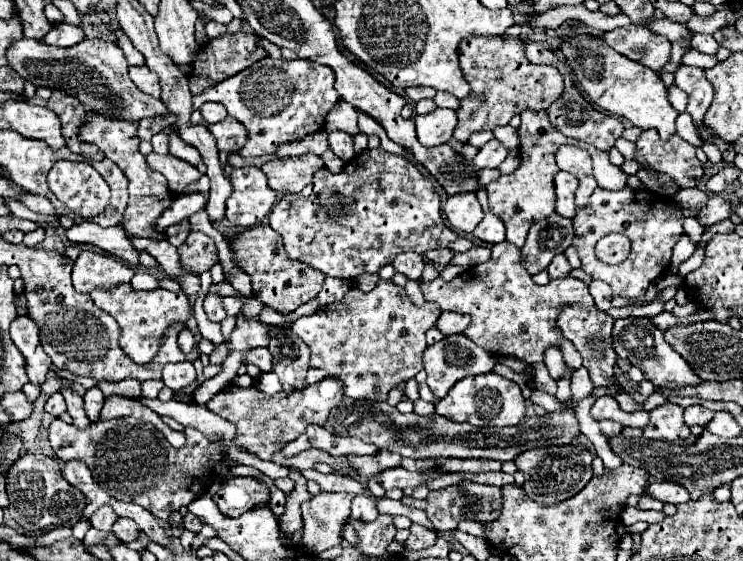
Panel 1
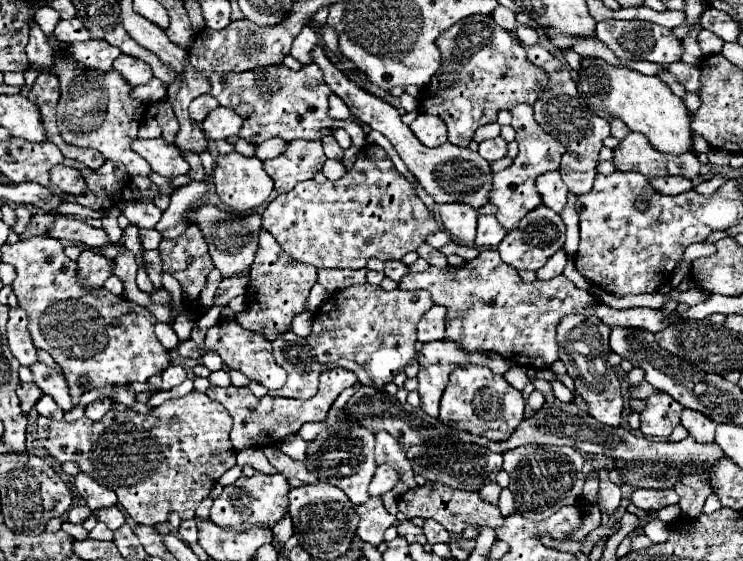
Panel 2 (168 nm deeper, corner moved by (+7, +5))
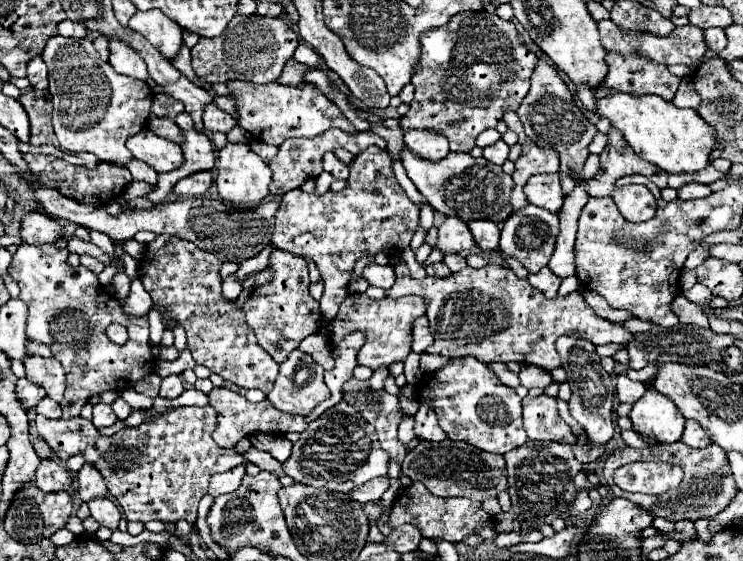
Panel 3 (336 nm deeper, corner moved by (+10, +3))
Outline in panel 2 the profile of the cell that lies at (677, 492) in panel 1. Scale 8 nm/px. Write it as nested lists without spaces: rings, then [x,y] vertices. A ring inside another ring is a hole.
[[[635,490],[631,494],[631,502],[639,508],[639,510],[645,510],[649,514],[665,508],[665,506],[671,506],[671,504],[677,504],[677,492],[675,490]]]

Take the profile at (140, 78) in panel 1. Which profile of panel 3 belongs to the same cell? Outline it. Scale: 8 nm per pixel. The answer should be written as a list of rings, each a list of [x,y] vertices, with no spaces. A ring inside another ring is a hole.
[[[110,38],[110,66],[124,76],[136,78],[136,80],[148,80],[148,70],[146,70],[146,62],[140,58],[140,54],[136,54],[136,50],[132,50],[128,44]]]

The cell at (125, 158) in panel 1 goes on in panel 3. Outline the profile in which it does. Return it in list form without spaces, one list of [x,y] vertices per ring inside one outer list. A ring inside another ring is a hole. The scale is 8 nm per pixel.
[[[52,36],[44,46],[42,58],[48,64],[48,74],[50,74],[48,90],[54,102],[52,124],[60,148],[66,152],[92,152],[100,160],[112,164],[128,164],[132,160],[132,152],[126,148],[126,140],[130,138],[130,134],[136,134],[146,126],[146,120],[150,116],[152,96],[154,96],[152,88],[136,78],[116,74],[108,62],[102,62],[96,56],[96,50],[88,38],[74,40],[64,36]]]

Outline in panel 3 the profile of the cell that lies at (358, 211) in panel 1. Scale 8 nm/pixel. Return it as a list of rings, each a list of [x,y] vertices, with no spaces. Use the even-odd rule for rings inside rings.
[[[368,146],[350,162],[350,178],[342,192],[308,194],[300,188],[282,196],[280,208],[274,216],[272,244],[290,254],[314,260],[322,280],[324,296],[320,300],[322,318],[330,322],[342,300],[346,298],[348,282],[354,264],[364,256],[384,252],[386,256],[400,256],[418,228],[418,206],[406,196],[394,178],[392,162],[386,150]]]

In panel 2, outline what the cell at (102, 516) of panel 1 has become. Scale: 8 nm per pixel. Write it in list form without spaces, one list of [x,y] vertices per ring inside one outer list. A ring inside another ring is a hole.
[[[79,472],[75,476],[75,488],[79,490],[79,496],[87,500],[87,506],[91,510],[97,510],[97,508],[107,508],[107,506],[113,506],[117,504],[117,496],[115,492],[111,492],[109,488],[97,484],[91,476],[87,476],[85,472]]]

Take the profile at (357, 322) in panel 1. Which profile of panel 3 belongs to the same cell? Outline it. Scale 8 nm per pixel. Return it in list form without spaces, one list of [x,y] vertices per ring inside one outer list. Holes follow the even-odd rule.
[[[350,292],[348,298],[340,304],[340,312],[330,322],[330,346],[338,346],[348,334],[362,332],[366,336],[364,346],[358,350],[358,364],[368,366],[372,370],[378,370],[382,366],[390,366],[394,362],[402,362],[410,350],[412,350],[412,322],[426,314],[424,300],[420,296],[402,296],[398,300],[394,298],[382,298],[372,300],[366,294],[354,294]]]

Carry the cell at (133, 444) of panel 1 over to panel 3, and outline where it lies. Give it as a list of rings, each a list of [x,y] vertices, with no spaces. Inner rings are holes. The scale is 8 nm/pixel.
[[[212,406],[170,408],[164,414],[154,414],[152,420],[146,420],[140,426],[134,426],[134,428],[124,426],[120,432],[112,436],[100,434],[90,420],[84,420],[80,416],[70,418],[70,420],[50,420],[44,416],[36,416],[38,434],[58,454],[58,458],[68,460],[70,456],[80,454],[88,464],[96,466],[96,470],[100,470],[100,474],[104,476],[108,492],[124,508],[126,520],[138,520],[138,522],[150,522],[150,520],[178,522],[182,518],[190,524],[196,522],[198,502],[208,492],[208,482],[212,474],[232,470],[234,466],[244,462],[244,458],[236,450],[220,448],[214,442],[212,432],[216,430],[216,426],[218,426],[218,414]]]

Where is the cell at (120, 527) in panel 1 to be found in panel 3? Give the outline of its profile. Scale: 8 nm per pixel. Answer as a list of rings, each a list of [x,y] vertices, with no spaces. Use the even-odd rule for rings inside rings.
[[[96,498],[96,500],[88,502],[88,506],[90,506],[92,518],[98,524],[102,524],[102,526],[106,526],[110,530],[116,530],[118,528],[118,522],[120,522],[122,516],[120,516],[118,506],[110,498]]]

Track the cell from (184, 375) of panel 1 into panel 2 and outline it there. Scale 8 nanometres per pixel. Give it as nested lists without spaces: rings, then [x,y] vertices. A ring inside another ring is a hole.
[[[171,364],[169,368],[165,368],[161,376],[163,376],[163,386],[161,386],[161,390],[171,390],[171,388],[179,386],[179,384],[187,378],[183,366],[175,366],[175,364]]]

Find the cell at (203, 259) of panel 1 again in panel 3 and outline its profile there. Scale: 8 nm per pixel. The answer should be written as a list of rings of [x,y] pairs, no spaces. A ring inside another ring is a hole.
[[[156,236],[150,244],[146,244],[146,252],[140,258],[140,280],[152,300],[160,304],[160,310],[168,312],[162,314],[166,328],[170,318],[184,326],[196,364],[210,368],[224,380],[242,388],[260,388],[264,394],[270,394],[278,376],[278,362],[258,346],[254,332],[244,320],[244,312],[236,308],[234,302],[222,298],[222,278],[218,274],[220,266],[222,262],[214,254],[200,250],[188,240]]]

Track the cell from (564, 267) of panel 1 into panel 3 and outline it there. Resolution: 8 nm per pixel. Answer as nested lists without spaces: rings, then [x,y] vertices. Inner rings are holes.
[[[544,266],[544,270],[536,272],[536,274],[530,274],[528,276],[528,282],[538,288],[540,292],[544,292],[546,298],[554,298],[558,294],[558,286],[560,286],[560,278],[548,268]]]

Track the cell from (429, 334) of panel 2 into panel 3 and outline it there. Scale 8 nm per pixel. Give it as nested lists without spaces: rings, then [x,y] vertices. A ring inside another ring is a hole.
[[[420,316],[420,318],[414,320],[412,336],[414,336],[414,340],[412,340],[412,350],[414,350],[414,352],[420,352],[420,354],[422,354],[422,352],[426,352],[428,346],[432,346],[434,336],[432,336],[432,332],[428,330],[428,318],[426,318],[426,316]]]

